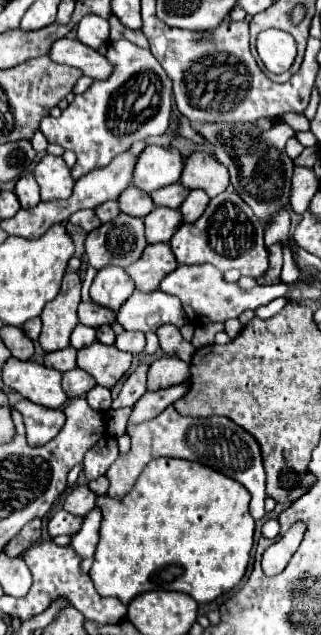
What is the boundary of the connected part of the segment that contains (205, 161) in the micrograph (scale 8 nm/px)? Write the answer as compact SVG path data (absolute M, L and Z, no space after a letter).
M196 151L186 159L180 183L188 189L204 189L208 197L216 197L226 191L230 179L228 169L218 163L210 153Z

